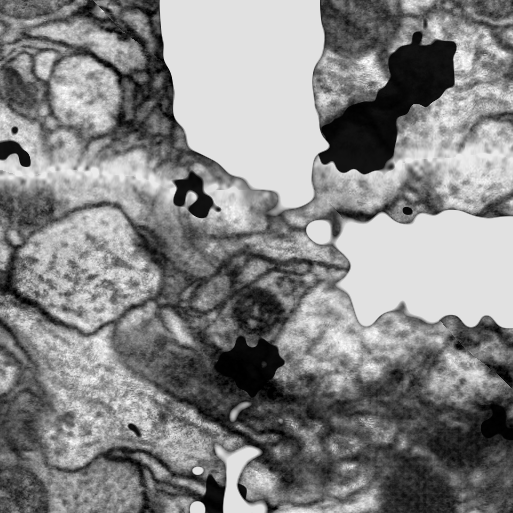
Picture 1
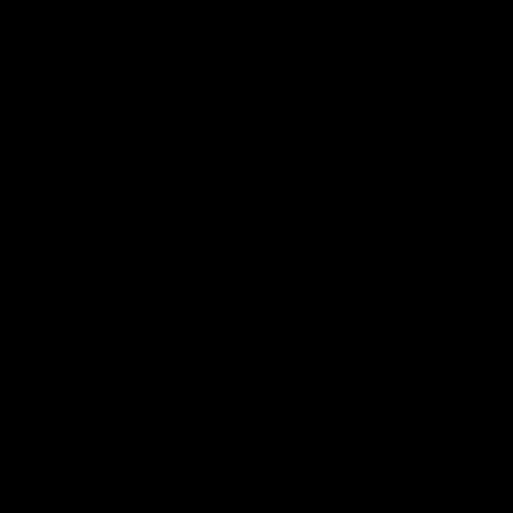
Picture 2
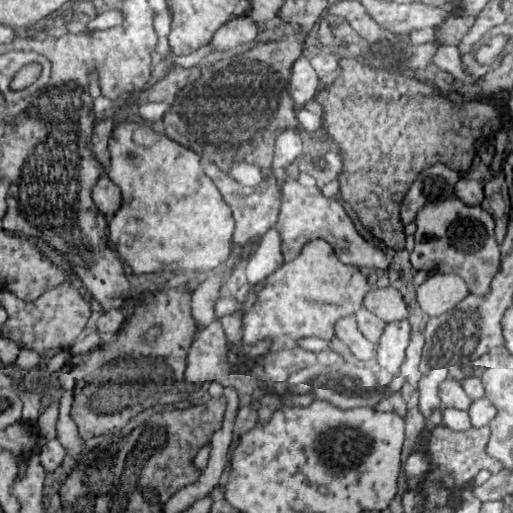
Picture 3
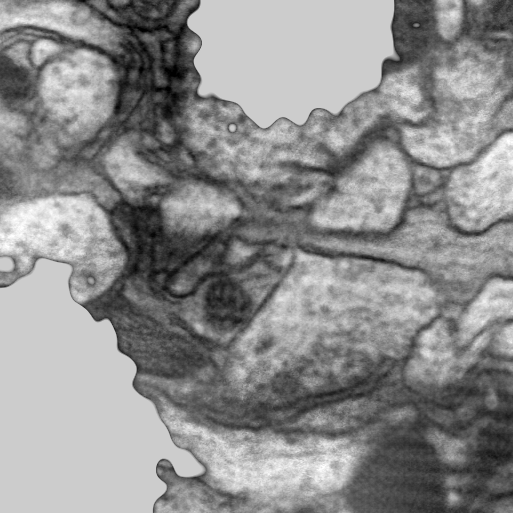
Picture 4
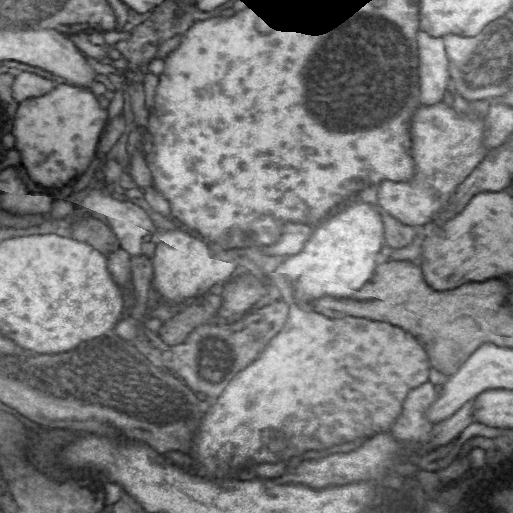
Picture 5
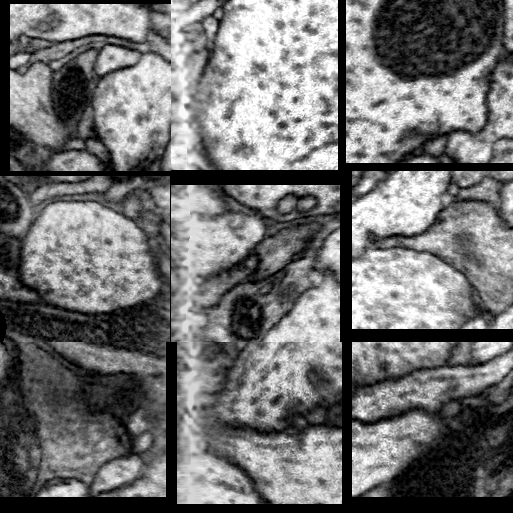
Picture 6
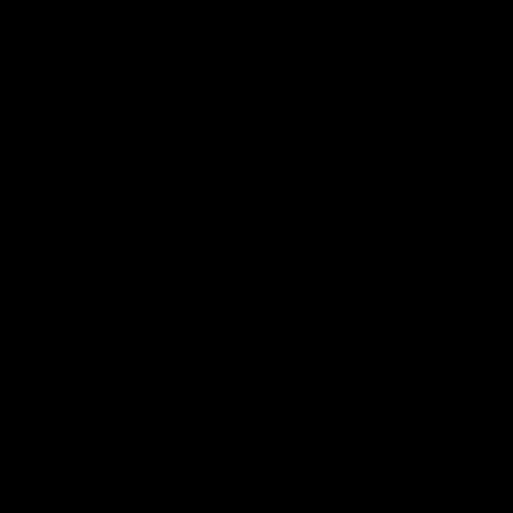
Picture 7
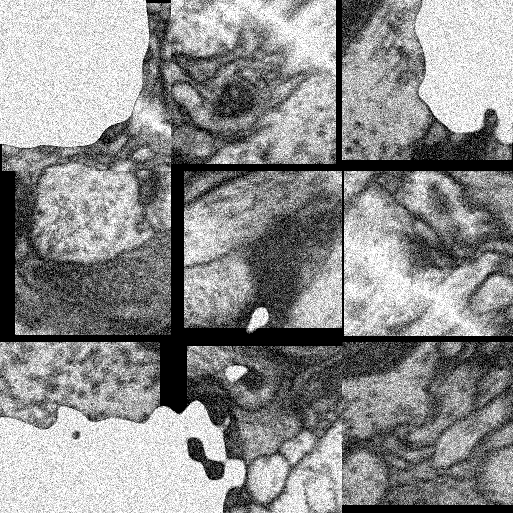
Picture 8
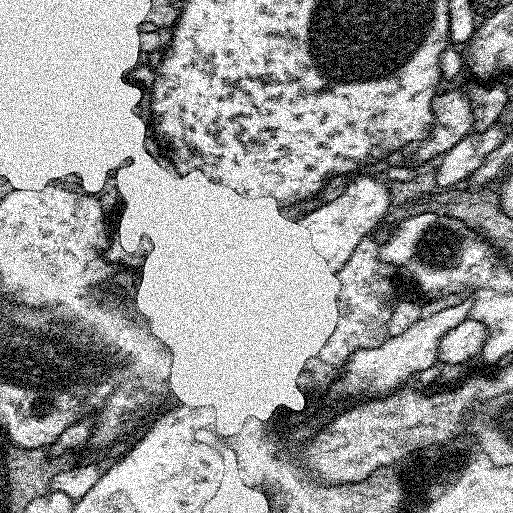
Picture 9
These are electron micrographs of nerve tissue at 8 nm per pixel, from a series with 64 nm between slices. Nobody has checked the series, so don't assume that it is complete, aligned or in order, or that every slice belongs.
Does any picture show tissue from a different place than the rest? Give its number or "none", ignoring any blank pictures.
3

